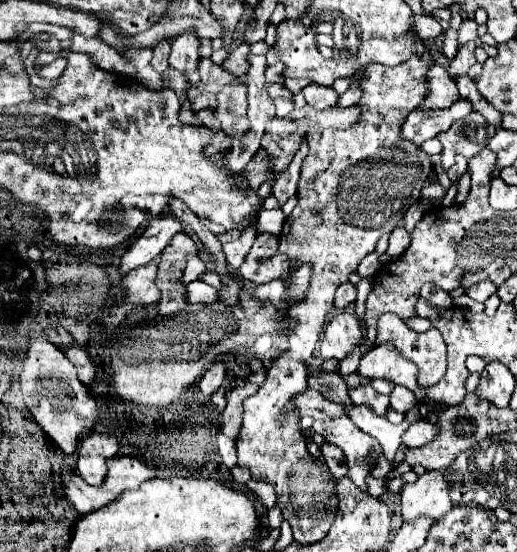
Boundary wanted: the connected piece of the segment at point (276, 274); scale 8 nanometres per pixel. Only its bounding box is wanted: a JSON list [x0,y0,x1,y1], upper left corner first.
[239,235,289,285]

